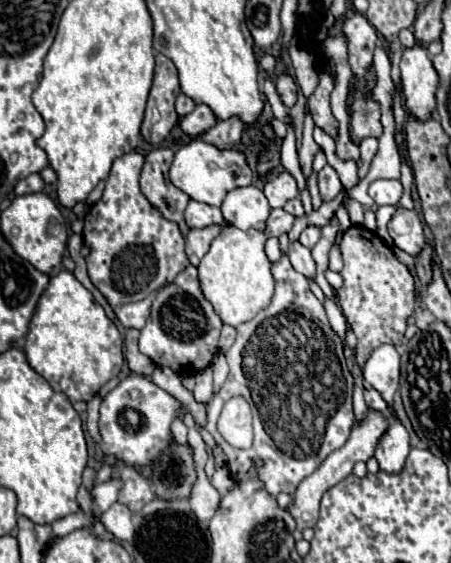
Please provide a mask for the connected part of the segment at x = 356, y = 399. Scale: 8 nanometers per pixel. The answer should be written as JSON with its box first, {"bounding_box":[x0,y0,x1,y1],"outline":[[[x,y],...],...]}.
{"bounding_box":[353,385,367,425],"outline":[[[355,385],[355,391],[353,391],[353,411],[355,411],[355,419],[357,419],[357,425],[361,425],[365,421],[365,413],[367,413],[367,405],[363,401],[363,385]]]}

